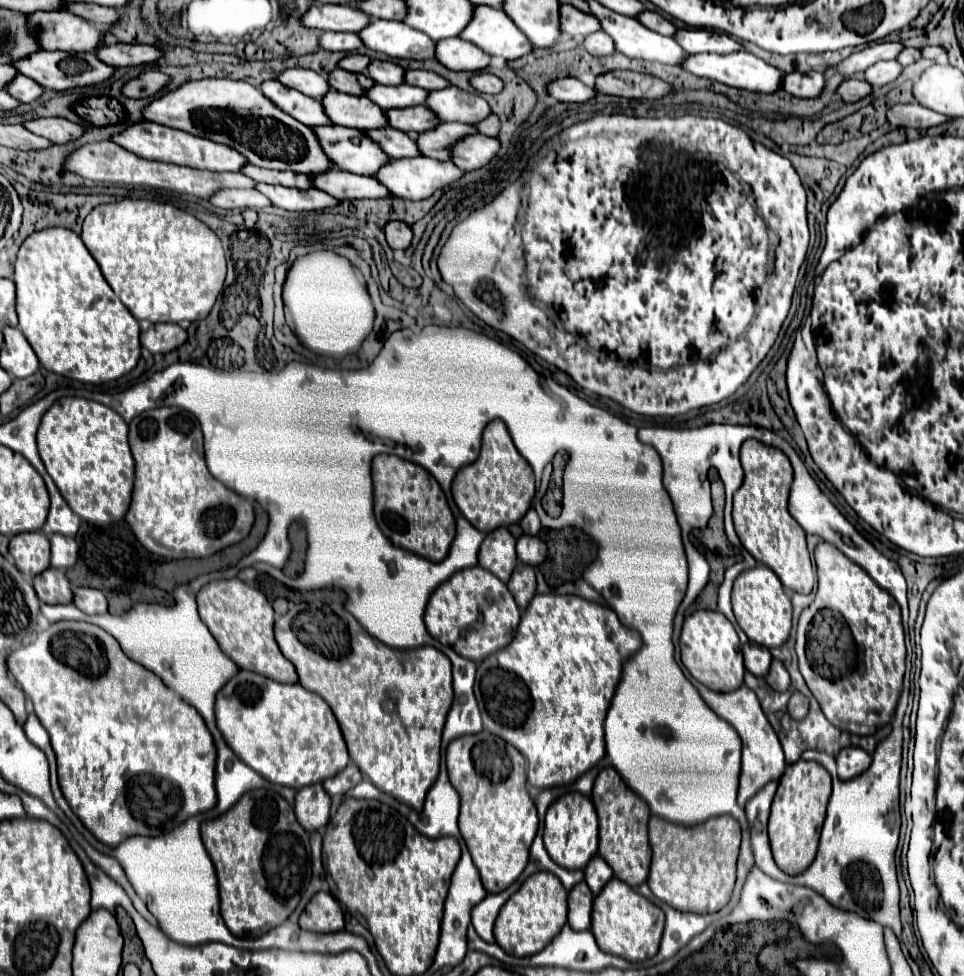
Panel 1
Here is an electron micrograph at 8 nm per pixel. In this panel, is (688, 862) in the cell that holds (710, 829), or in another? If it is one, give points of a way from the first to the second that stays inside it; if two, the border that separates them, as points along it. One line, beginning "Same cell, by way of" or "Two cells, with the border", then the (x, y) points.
Same cell, by way of (702, 846)

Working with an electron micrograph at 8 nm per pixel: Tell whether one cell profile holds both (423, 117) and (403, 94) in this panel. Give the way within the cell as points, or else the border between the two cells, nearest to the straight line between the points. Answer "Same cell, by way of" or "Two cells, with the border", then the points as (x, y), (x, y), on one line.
Two cells, with the border (385, 111), (390, 109), (410, 108), (411, 106), (425, 105)

